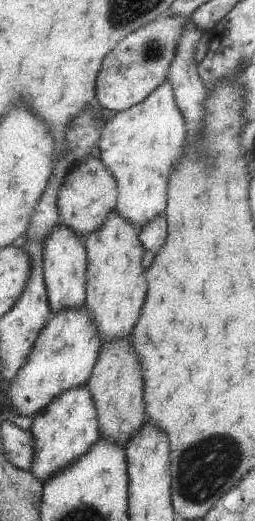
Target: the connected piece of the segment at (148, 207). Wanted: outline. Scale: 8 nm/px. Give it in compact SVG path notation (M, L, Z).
M170 78L164 84L160 84L144 102L136 104L128 110L116 112L110 120L106 121L104 134L98 142L99 158L106 164L106 168L109 168L118 182L119 195L116 211L139 230L148 226L160 214L164 214L168 208L170 176L184 154L187 131L186 118L182 116L182 110L178 108L178 98L174 94L174 86L170 82Z

